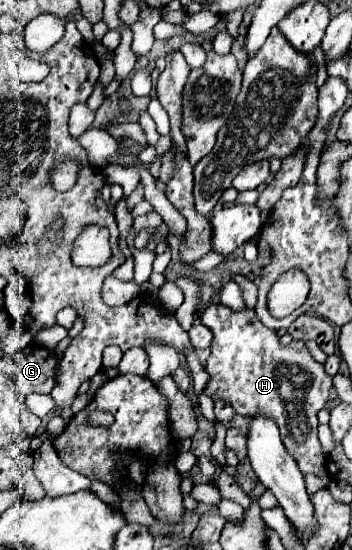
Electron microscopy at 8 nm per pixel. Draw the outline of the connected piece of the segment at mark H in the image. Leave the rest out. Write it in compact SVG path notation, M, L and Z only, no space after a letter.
M211 304L201 312L201 324L213 332L211 356L205 364L209 374L205 394L229 402L241 416L267 416L273 420L281 430L287 452L297 460L301 472L327 480L327 460L317 438L317 412L329 400L333 382L323 364L313 360L301 340L283 346L279 336L265 328L253 310L233 312L227 306Z

